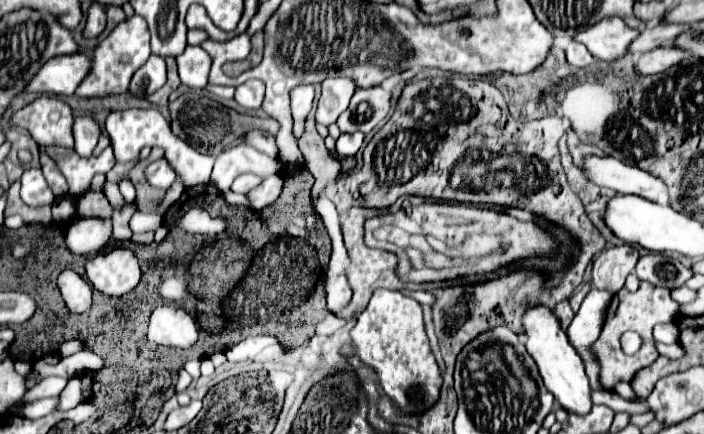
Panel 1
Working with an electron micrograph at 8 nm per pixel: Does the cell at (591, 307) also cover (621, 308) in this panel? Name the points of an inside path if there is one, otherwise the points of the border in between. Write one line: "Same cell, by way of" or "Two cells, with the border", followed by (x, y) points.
Two cells, with the border (603, 387), (599, 382), (599, 365), (590, 353), (590, 347), (600, 336), (606, 317), (609, 315), (613, 294)

